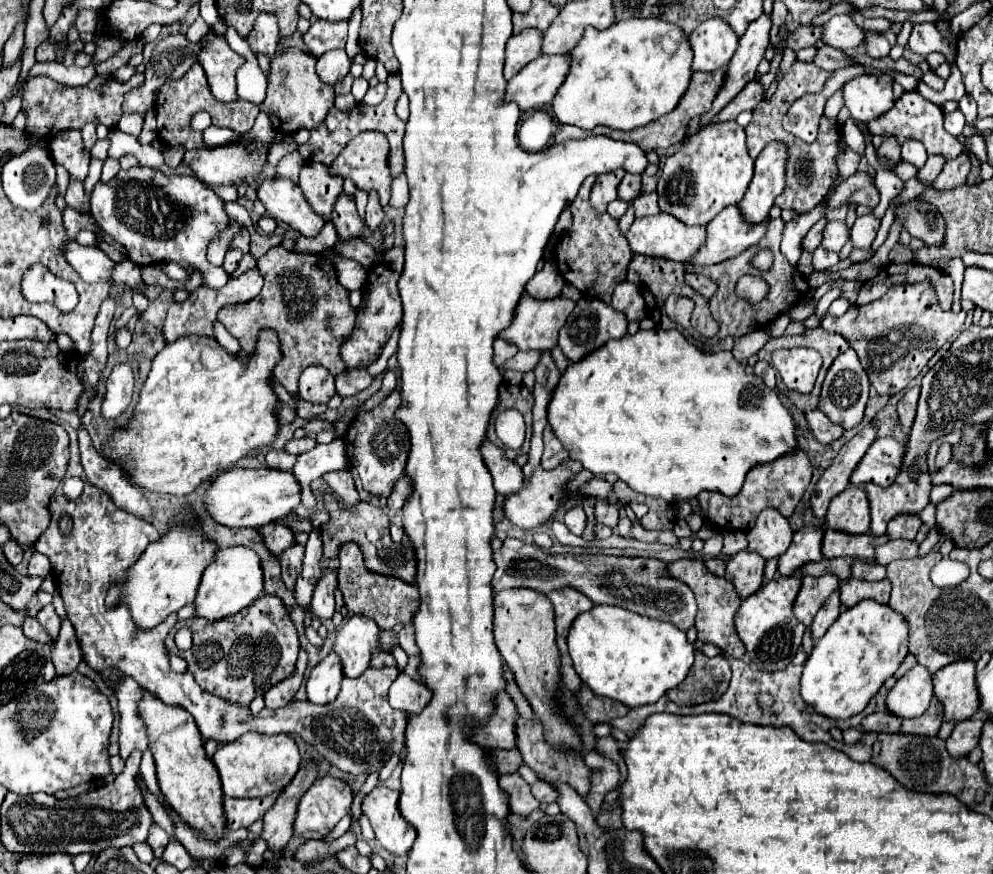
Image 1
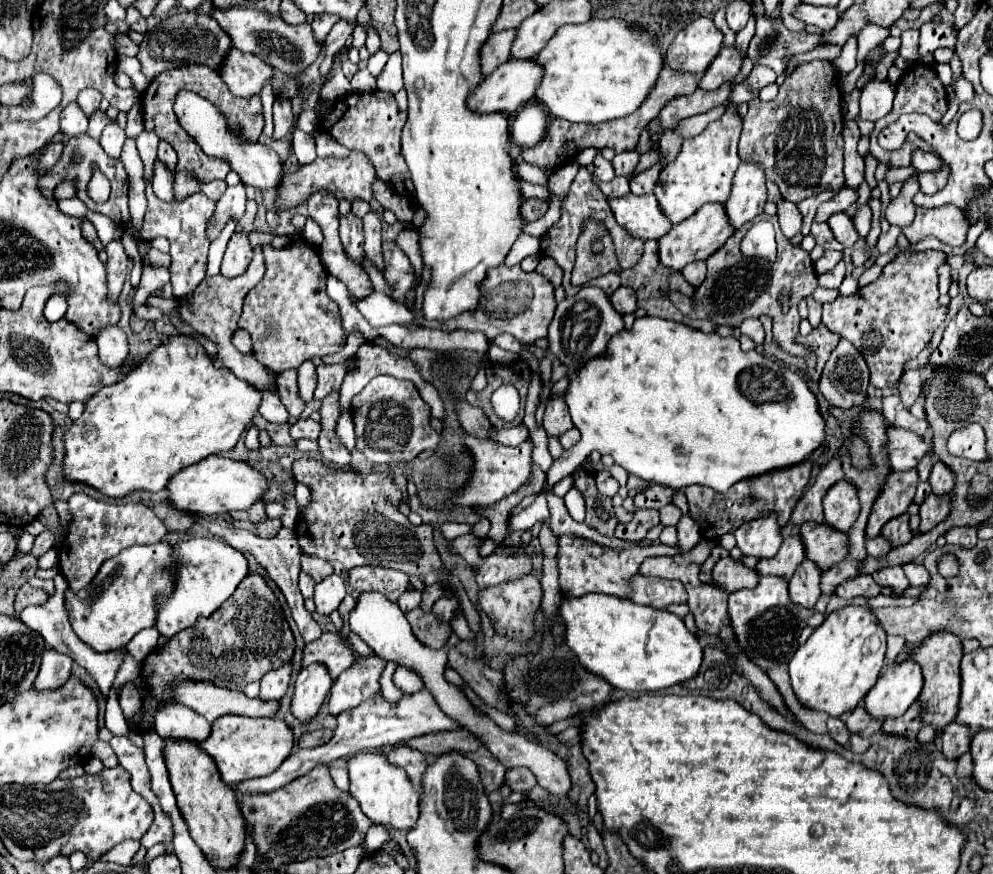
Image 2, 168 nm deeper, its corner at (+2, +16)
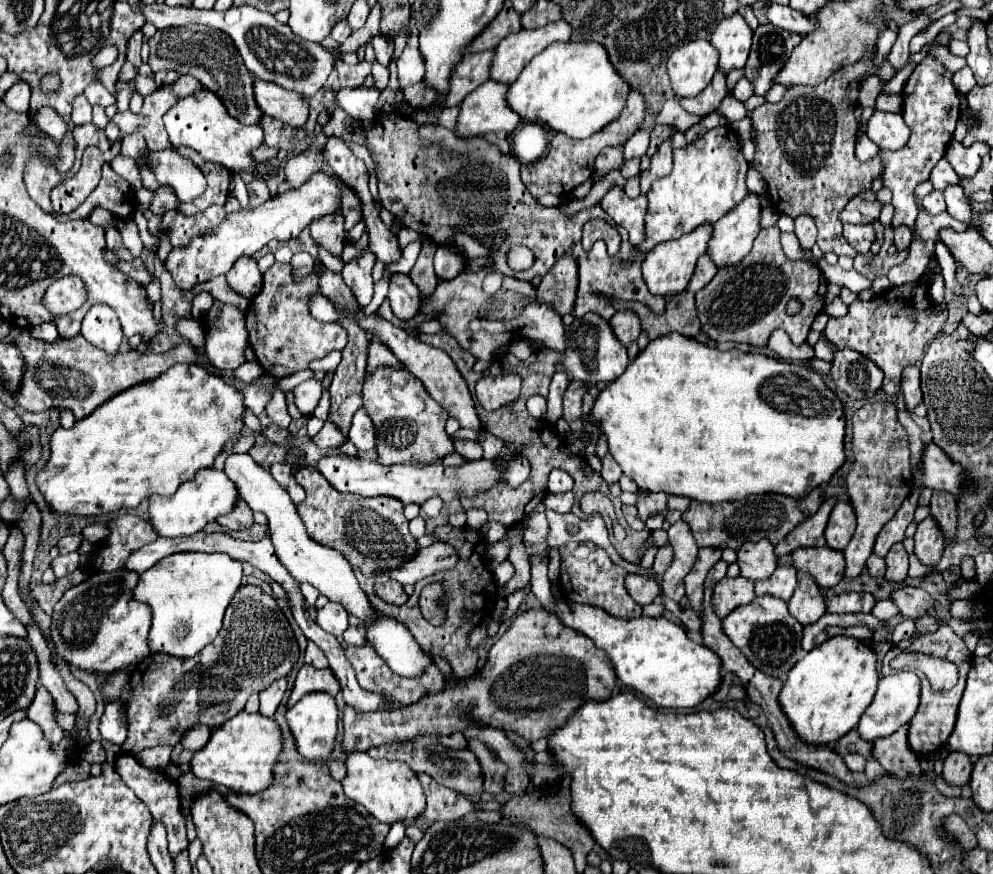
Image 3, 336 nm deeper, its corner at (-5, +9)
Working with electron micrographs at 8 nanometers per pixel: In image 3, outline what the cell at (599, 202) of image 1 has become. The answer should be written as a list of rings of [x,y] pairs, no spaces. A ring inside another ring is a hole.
[[[609,147],[601,151],[601,155],[595,159],[595,173],[609,173],[623,165],[623,149],[621,147]]]

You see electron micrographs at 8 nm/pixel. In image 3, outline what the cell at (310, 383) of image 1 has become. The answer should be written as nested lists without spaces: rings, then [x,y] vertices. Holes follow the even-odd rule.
[[[307,379],[307,381],[303,381],[301,385],[297,385],[297,387],[293,389],[297,409],[299,409],[303,415],[311,415],[313,409],[317,407],[319,399],[321,399],[321,391],[323,391],[323,385],[321,385],[319,379]]]

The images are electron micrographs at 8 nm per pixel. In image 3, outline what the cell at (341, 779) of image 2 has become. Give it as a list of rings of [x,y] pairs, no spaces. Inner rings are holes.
[[[313,691],[313,693],[307,693],[305,699],[297,701],[297,705],[293,705],[289,711],[287,711],[287,723],[289,723],[289,729],[297,741],[297,749],[303,757],[311,759],[311,761],[319,761],[319,759],[325,759],[327,765],[329,765],[329,771],[331,771],[331,777],[335,781],[343,781],[345,777],[345,765],[337,759],[327,759],[329,751],[333,749],[333,743],[335,743],[335,735],[337,735],[337,717],[339,717],[339,711],[337,711],[337,703],[335,699],[325,693],[325,691]]]

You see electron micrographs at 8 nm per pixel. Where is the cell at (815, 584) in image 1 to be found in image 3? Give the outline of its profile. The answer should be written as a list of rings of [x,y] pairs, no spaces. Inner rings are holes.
[[[801,573],[797,589],[793,597],[789,599],[789,613],[799,623],[809,625],[809,623],[815,623],[821,615],[825,615],[825,609],[827,609],[827,601],[825,601],[823,591],[817,587],[811,575]]]

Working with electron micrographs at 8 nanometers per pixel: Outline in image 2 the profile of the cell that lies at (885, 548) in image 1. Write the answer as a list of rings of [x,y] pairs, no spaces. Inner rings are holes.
[[[884,536],[870,538],[870,540],[866,540],[866,550],[868,550],[870,556],[882,558],[882,556],[886,556],[890,552],[890,542]]]

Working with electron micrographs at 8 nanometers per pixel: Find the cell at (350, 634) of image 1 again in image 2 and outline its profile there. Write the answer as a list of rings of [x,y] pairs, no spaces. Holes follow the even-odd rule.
[[[324,634],[322,638],[314,640],[314,644],[306,644],[302,652],[302,668],[320,662],[330,672],[332,680],[352,664],[352,652],[344,646],[340,634]]]

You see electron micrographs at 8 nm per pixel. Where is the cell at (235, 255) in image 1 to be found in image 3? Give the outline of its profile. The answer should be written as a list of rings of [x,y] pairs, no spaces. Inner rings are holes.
[[[253,257],[237,259],[237,263],[233,265],[233,271],[229,271],[225,277],[227,277],[229,287],[241,297],[253,299],[253,295],[257,295],[257,291],[261,291],[263,275],[259,273],[257,261]]]

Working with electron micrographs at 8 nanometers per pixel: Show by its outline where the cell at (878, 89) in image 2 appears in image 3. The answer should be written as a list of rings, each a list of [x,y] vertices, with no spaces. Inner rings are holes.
[[[875,109],[875,113],[867,121],[867,137],[881,149],[895,151],[907,143],[909,127],[905,125],[901,113]]]

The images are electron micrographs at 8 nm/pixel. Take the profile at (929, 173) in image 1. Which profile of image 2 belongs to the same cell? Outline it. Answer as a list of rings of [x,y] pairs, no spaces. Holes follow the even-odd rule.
[[[916,176],[908,178],[904,182],[904,188],[900,192],[898,198],[894,198],[886,212],[884,212],[884,218],[892,224],[892,226],[910,226],[912,220],[914,220],[914,204],[912,204],[912,196],[918,192],[918,182],[916,182]]]

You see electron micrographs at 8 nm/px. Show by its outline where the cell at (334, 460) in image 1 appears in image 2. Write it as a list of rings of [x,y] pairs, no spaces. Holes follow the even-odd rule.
[[[346,412],[346,414],[340,416],[340,420],[338,420],[338,430],[336,430],[336,432],[338,432],[342,444],[344,444],[348,450],[352,450],[352,448],[356,446],[354,420],[352,420],[352,414],[350,414],[350,412]]]

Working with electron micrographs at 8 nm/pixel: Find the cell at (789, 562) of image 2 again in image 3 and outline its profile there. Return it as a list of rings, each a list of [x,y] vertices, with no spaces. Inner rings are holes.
[[[779,565],[775,573],[765,581],[755,581],[757,595],[775,595],[781,599],[791,599],[797,587],[797,569],[793,565]]]

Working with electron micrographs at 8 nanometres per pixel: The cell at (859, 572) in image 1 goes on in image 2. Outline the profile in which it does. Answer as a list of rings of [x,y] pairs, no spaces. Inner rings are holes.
[[[894,566],[894,568],[882,568],[878,574],[872,574],[872,578],[876,580],[876,584],[880,584],[882,588],[890,588],[892,594],[902,596],[908,588],[910,582],[902,570],[902,566]]]

